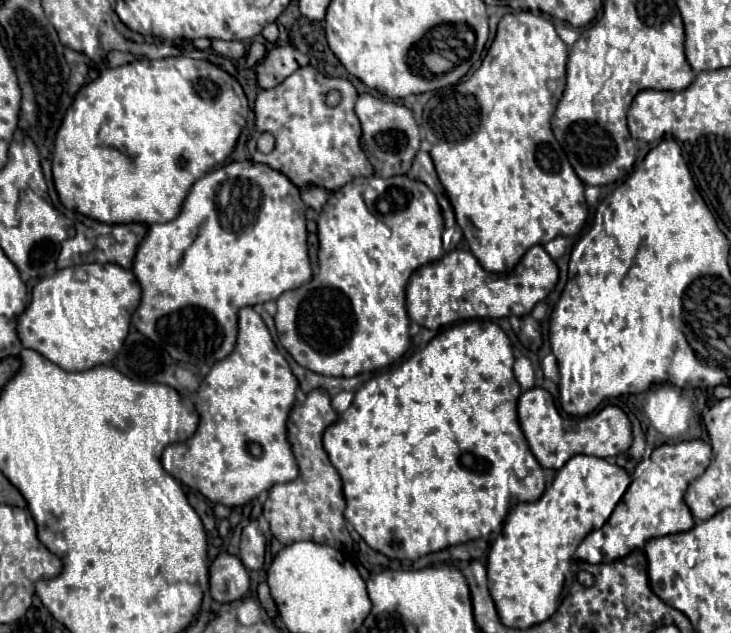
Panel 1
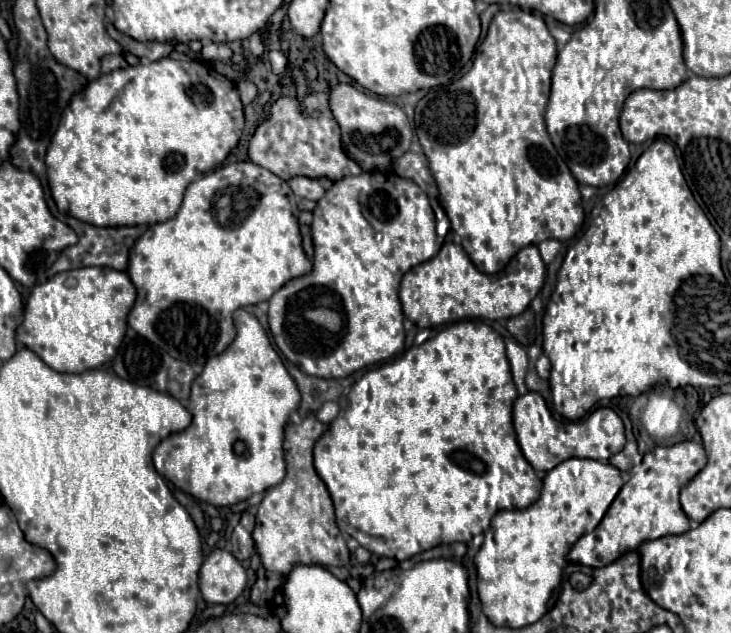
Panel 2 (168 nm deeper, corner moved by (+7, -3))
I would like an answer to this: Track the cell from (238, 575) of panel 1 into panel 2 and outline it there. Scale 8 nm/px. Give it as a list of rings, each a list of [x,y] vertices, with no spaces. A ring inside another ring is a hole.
[[[213,549],[199,569],[199,589],[207,603],[231,603],[245,585],[243,565],[225,549]]]

